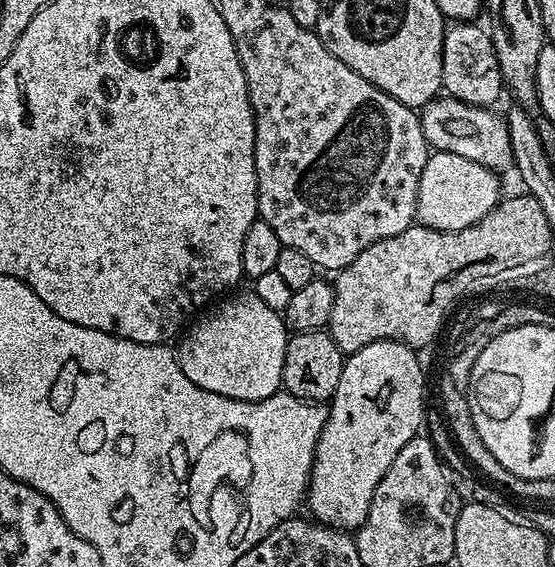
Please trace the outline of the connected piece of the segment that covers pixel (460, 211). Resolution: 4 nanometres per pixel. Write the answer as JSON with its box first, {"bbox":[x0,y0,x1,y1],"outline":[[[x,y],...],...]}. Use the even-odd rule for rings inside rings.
{"bbox":[417,150,500,230],"outline":[[[443,150],[431,153],[418,185],[417,221],[433,230],[459,230],[484,220],[500,201],[498,178],[495,171],[484,168],[484,164],[476,164],[476,160]]]}

